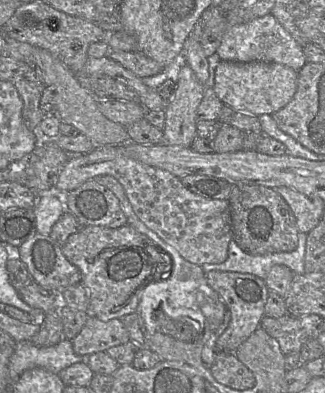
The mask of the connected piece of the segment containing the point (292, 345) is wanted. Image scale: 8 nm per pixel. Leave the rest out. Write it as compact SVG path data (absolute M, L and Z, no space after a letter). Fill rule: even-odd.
M289 314L280 318L271 318L265 315L261 320L260 327L277 340L285 355L300 352L302 346L309 339L300 323L300 318Z

